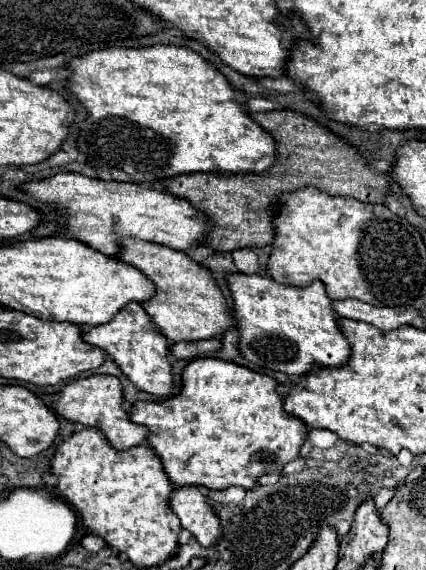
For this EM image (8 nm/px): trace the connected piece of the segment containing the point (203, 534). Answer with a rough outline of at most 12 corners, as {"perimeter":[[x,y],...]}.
{"perimeter":[[198,487],[170,493],[170,509],[200,545],[220,537],[220,521]]}

